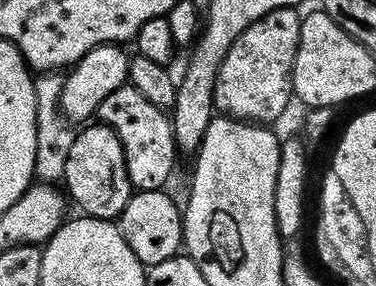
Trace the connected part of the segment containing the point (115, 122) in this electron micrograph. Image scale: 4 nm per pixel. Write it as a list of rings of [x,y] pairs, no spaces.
[[[125,86],[102,98],[102,106],[98,106],[96,116],[99,123],[109,124],[114,134],[118,134],[126,154],[126,170],[130,174],[133,189],[138,192],[161,191],[165,187],[164,183],[171,178],[178,157],[169,113],[154,106],[154,102],[146,102],[138,90]]]

